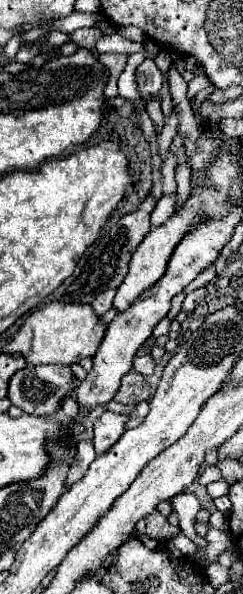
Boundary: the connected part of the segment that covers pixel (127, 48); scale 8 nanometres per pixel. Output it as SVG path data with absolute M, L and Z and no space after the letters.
M112 33L112 35L104 35L100 39L100 53L122 53L122 55L132 55L144 51L142 43L134 43L124 39L120 33Z

